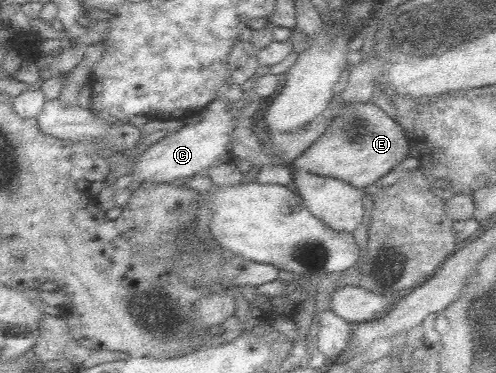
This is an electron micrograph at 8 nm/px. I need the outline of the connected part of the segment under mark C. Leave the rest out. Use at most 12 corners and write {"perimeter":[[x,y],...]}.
{"perimeter":[[214,99],[201,121],[138,154],[136,183],[206,173],[231,150],[242,121]]}

